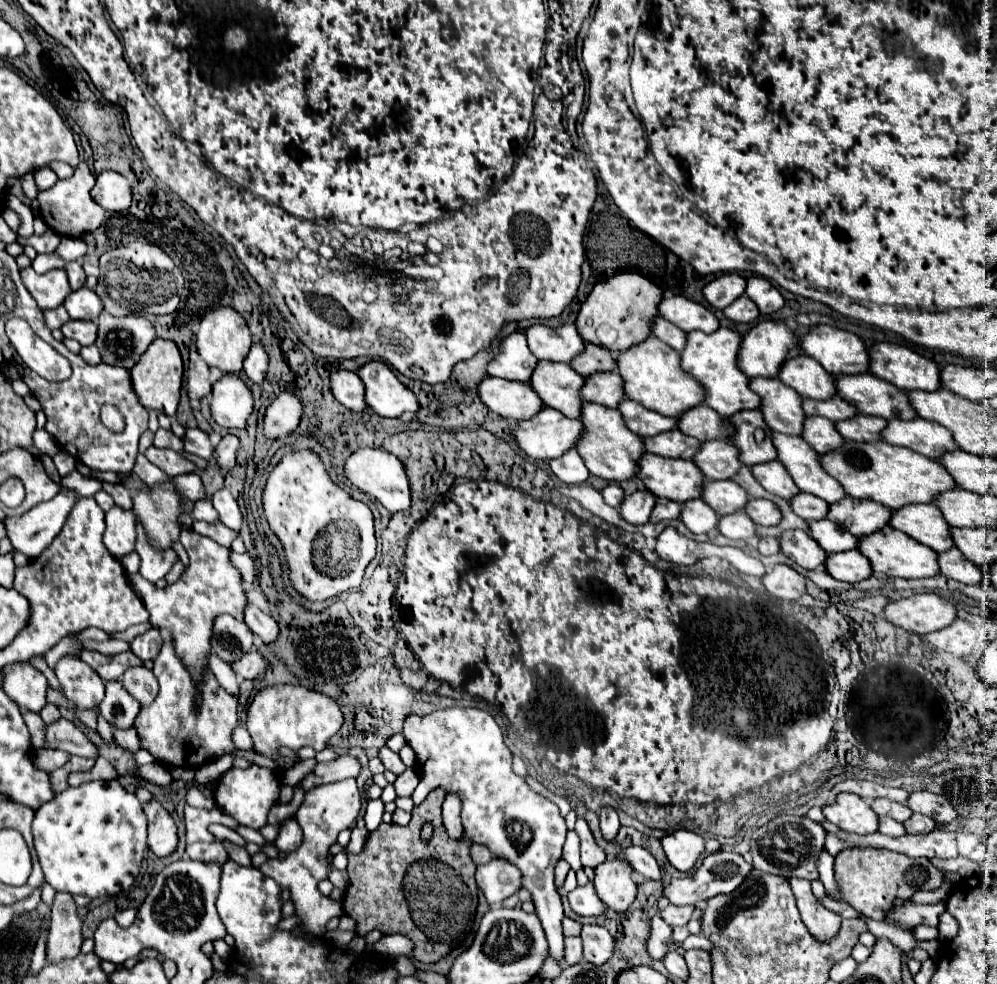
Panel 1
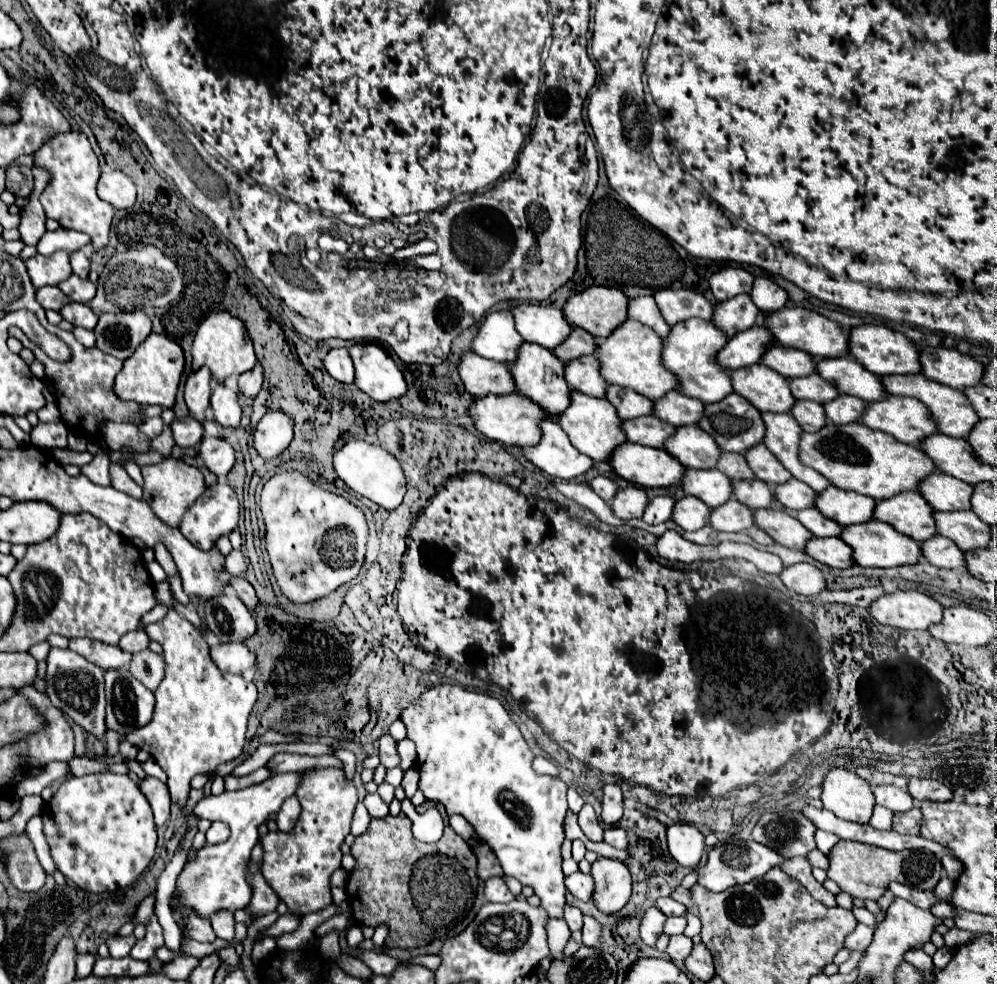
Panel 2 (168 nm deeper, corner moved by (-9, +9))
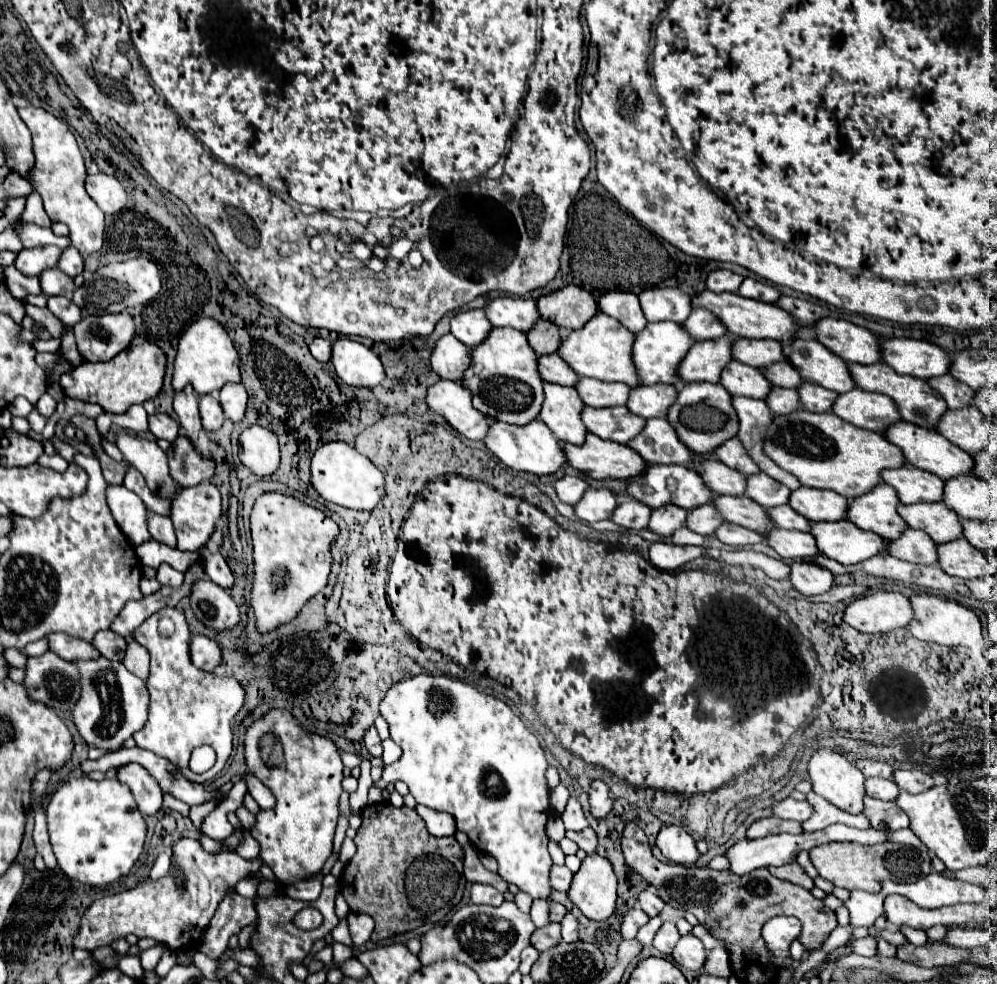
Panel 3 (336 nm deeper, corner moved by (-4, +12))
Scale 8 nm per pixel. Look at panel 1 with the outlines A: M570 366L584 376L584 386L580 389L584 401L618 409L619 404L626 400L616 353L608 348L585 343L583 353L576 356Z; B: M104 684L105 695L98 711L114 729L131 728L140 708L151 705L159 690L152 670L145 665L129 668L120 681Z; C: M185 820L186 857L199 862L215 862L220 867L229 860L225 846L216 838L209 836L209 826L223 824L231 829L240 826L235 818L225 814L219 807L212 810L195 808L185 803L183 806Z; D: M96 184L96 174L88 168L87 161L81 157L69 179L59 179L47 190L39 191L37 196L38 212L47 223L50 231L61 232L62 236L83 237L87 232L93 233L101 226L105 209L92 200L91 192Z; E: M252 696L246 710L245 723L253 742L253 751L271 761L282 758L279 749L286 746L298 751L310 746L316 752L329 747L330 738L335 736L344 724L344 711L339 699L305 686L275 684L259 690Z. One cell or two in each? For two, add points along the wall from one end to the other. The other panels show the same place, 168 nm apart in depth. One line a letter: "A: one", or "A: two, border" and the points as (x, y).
A: two, border (617, 371), (593, 372), (584, 377)
B: two, border (120, 680), (122, 686), (142, 705)
C: two, border (215, 841), (195, 841), (186, 845)
D: one
E: one

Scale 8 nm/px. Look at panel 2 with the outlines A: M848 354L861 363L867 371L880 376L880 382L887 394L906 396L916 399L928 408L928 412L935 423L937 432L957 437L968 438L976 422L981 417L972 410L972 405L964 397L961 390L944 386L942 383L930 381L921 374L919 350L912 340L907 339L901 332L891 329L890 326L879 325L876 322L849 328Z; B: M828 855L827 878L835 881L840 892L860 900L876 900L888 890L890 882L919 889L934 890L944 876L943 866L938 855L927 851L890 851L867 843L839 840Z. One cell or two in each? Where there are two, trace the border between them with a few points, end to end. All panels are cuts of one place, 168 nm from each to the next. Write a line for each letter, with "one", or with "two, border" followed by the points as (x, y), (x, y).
A: two, border (920, 374), (893, 373), (881, 378)
B: one

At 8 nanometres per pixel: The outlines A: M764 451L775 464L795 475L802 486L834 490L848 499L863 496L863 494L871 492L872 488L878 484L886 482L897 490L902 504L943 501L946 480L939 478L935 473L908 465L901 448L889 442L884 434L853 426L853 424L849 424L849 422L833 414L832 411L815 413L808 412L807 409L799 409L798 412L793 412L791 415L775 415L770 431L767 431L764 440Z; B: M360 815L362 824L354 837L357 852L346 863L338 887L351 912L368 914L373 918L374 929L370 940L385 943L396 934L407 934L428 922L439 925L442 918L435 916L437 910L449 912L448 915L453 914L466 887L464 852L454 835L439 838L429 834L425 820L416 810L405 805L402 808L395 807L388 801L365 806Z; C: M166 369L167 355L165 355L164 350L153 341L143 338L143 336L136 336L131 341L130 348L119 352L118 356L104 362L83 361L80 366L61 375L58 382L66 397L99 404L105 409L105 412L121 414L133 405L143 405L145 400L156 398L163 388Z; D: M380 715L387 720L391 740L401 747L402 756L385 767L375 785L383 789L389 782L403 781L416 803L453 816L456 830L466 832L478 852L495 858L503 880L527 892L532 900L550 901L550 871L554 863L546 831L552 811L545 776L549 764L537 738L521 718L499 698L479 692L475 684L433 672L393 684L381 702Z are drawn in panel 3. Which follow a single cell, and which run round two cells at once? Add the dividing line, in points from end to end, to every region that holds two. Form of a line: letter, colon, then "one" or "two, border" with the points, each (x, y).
A: two, border (906, 465), (885, 469), (880, 474), (882, 481)
B: one
C: one
D: one

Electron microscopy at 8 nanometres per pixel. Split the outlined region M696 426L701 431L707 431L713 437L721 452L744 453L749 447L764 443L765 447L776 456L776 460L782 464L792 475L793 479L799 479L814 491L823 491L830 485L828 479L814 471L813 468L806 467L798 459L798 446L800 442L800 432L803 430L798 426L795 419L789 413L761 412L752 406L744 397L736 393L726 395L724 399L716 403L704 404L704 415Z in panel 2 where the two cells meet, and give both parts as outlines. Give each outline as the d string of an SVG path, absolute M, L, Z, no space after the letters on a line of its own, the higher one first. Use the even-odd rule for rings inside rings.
M733 392L719 402L704 404L703 418L696 423L696 426L713 437L721 447L721 452L743 454L749 447L761 443L765 433L761 411L752 406L747 399Z
M761 412L765 425L765 433L762 443L776 456L776 460L782 464L792 475L793 479L799 479L814 491L823 491L830 485L828 479L806 467L798 459L798 446L800 432L803 430L798 426L795 419L789 413Z

